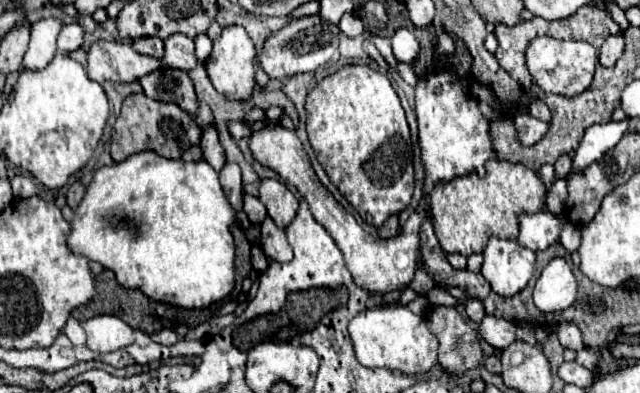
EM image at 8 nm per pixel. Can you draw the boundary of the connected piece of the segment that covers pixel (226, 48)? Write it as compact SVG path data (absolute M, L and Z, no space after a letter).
M243 26L223 28L221 36L217 40L213 40L213 52L205 64L215 90L225 94L227 98L235 98L235 100L249 98L253 92L253 86L255 86L255 56L257 56L255 46Z

